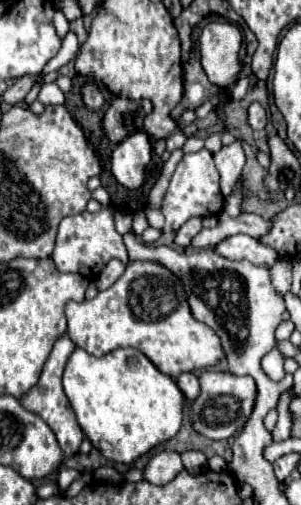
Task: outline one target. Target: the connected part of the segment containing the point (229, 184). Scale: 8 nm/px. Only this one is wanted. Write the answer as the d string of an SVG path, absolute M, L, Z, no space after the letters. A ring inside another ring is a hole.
M235 143L229 147L223 147L221 151L217 151L213 155L215 159L215 167L221 175L221 195L223 199L227 199L227 195L233 191L235 181L241 177L241 169L245 165L245 155L235 155Z

